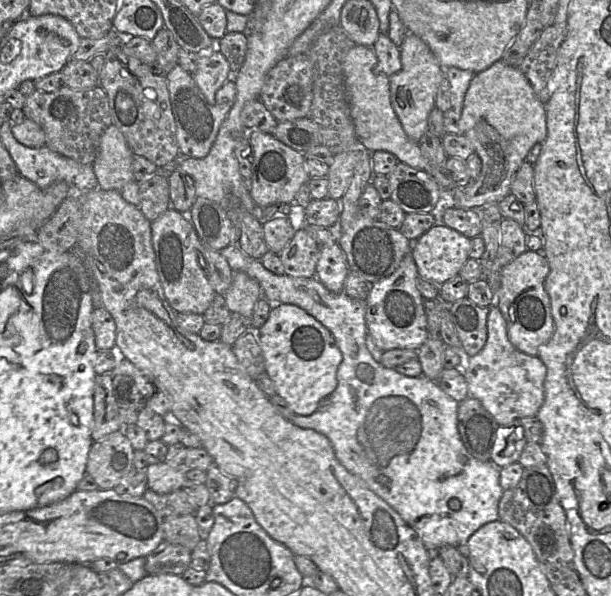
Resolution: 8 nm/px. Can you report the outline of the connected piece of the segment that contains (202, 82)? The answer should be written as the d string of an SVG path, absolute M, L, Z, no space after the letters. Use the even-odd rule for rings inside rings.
M220 51L210 56L199 55L193 80L209 104L214 104L216 92L228 80L230 66Z

